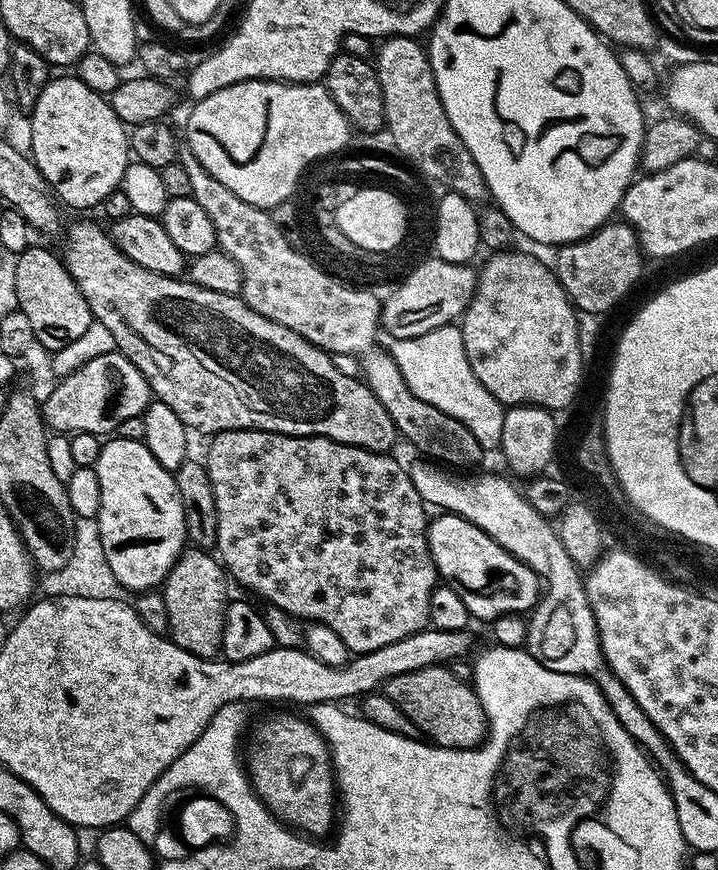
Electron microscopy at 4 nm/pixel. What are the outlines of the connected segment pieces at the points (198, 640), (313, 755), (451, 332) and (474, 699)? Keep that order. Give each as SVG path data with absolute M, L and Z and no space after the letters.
M195 546L185 547L176 565L164 579L162 593L169 618L167 635L182 650L203 660L214 660L224 647L224 623L230 603L229 577L223 564L211 551Z
M303 715L300 716L272 716L269 718L269 720L264 720L261 722L260 729L257 730L256 737L254 737L252 740L252 753L250 753L248 756L248 762L246 758L246 775L252 785L253 791L257 793L262 803L264 803L264 805L270 809L273 816L277 816L280 820L283 820L289 828L301 834L307 834L312 838L324 838L333 831L334 812L332 816L332 804L334 808L334 805L338 800L338 789L334 779L334 773L332 771L332 754L328 744L326 741L324 741L323 734L313 726L311 720L305 718Z
M455 323L446 324L428 334L422 334L406 340L389 339L386 350L394 358L398 370L402 370L402 378L406 378L406 386L422 402L438 406L446 414L458 418L478 438L485 450L497 447L502 438L502 418L506 411L505 405L499 404L474 378L474 370L470 370L470 362L466 358L466 350L462 342L462 334Z
M435 664L422 670L414 670L410 674L398 674L387 680L382 691L390 698L390 702L394 702L394 706L398 706L398 710L402 710L402 714L406 714L406 718L410 718L410 722L414 722L417 733L423 734L431 743L439 747L475 748L483 743L487 736L488 725L485 712L482 710L475 689L469 683L459 681L451 667Z

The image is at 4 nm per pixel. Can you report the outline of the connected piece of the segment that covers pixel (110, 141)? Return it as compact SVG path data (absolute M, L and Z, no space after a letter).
M69 74L69 76L60 76L49 79L48 85L42 90L42 94L38 94L38 102L32 107L30 113L32 119L32 152L30 158L36 163L36 168L44 175L48 187L65 205L69 204L72 208L92 208L103 205L104 199L111 194L115 188L121 187L124 182L124 172L127 170L130 163L130 136L126 131L125 124L120 121L118 114L114 114L111 103L101 93L90 90L90 86L86 86L86 82L82 82L79 76Z

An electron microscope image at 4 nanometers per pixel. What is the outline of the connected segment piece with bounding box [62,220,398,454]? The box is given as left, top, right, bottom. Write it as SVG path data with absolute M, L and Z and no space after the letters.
M76 220L69 226L68 237L64 240L62 259L66 270L74 278L78 290L82 290L82 298L86 298L86 306L90 306L93 321L106 326L106 330L110 330L110 334L114 334L115 351L125 355L142 372L142 377L146 378L146 382L149 383L153 397L161 400L166 406L170 406L170 410L174 410L174 414L178 414L178 418L182 418L184 425L193 433L215 434L243 428L261 428L263 432L277 432L287 436L325 436L334 442L358 446L371 452L388 454L393 451L392 447L395 446L396 440L398 441L396 423L390 418L386 406L382 406L382 402L378 402L378 398L368 389L363 379L356 377L355 380L354 377L347 376L335 364L337 361L329 353L314 346L306 338L294 334L294 330L290 330L278 322L270 322L270 318L258 314L258 310L250 310L250 306L239 295L231 296L222 294L218 290L206 290L187 278L154 274L154 270L146 270L142 266L138 266L138 262L130 262L130 258L126 258L126 254L122 254L122 250L118 250L111 235L105 229L103 232L92 220Z

